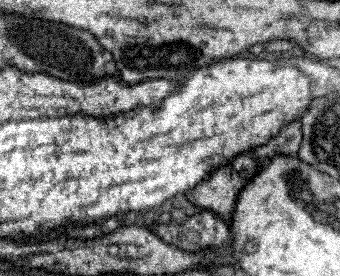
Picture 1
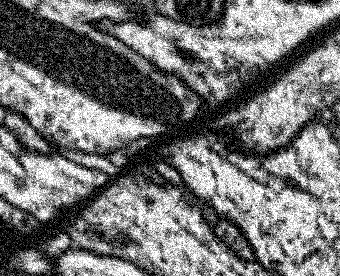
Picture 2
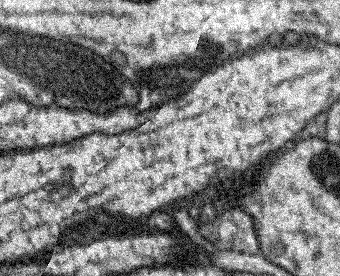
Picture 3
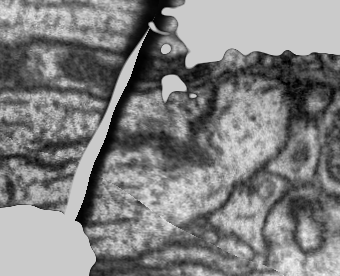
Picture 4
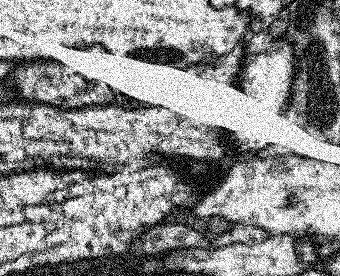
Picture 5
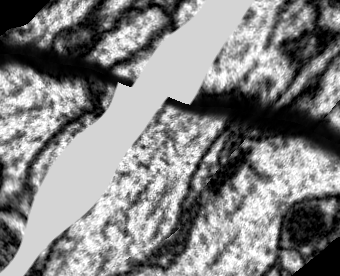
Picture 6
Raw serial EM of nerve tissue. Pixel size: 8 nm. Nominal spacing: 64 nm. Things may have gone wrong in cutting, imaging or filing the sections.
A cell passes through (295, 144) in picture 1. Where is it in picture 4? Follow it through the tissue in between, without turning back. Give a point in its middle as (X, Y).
(298, 163)

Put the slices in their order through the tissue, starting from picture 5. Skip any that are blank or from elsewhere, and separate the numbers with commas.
5, 4, 1, 3, 6, 2

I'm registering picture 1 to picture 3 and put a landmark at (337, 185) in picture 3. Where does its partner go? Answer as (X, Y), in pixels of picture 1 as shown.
(306, 197)

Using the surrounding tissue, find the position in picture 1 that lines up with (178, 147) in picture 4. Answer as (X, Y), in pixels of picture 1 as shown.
(151, 128)

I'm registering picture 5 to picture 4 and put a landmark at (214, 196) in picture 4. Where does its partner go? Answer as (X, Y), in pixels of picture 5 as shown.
(214, 181)

